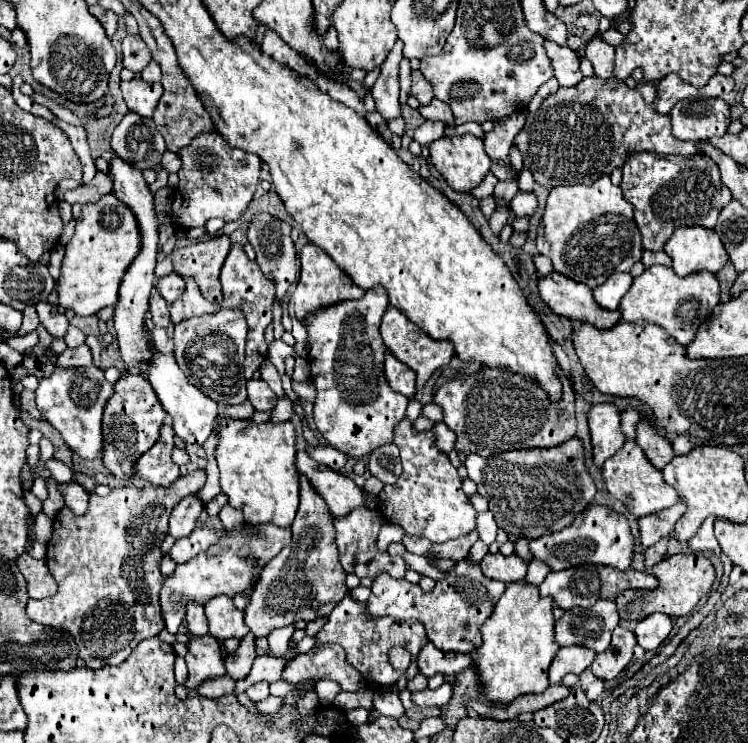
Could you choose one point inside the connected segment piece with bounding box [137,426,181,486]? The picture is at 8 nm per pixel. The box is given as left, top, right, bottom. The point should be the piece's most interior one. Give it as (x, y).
(156, 465)

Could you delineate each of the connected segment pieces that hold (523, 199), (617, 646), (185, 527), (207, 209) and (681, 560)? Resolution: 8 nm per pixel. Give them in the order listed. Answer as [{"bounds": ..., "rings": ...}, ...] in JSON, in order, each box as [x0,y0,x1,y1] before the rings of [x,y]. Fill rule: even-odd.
[{"bounds":[511,192,537,218],"rings":[[[519,192],[513,200],[511,200],[511,210],[521,218],[521,216],[533,216],[537,210],[537,198],[533,192],[523,194]]]},{"bounds":[591,626,637,680],"rings":[[[617,626],[613,630],[611,646],[603,654],[595,656],[591,664],[591,672],[601,680],[613,680],[631,662],[635,644],[637,644],[635,634],[631,630]]]},{"bounds":[167,496,203,538],"rings":[[[197,496],[183,498],[171,512],[167,534],[173,538],[185,538],[197,526],[197,518],[201,510],[203,510],[203,504]]]},{"bounds":[171,132,261,230],"rings":[[[207,132],[207,136],[197,136],[183,152],[179,152],[183,162],[179,174],[177,192],[173,192],[171,216],[177,228],[189,230],[205,226],[211,218],[223,218],[225,222],[237,220],[249,206],[255,188],[259,184],[261,160],[257,154],[249,154],[239,148],[231,148],[221,134]]]},{"bounds":[615,554,715,622],"rings":[[[703,554],[669,556],[667,560],[655,564],[651,568],[651,574],[659,580],[659,586],[655,590],[651,590],[651,592],[627,590],[615,600],[621,620],[639,622],[653,612],[663,612],[667,616],[689,616],[689,612],[693,612],[693,608],[697,606],[697,600],[701,600],[707,594],[707,590],[711,590],[711,586],[715,582],[713,564]]]}]

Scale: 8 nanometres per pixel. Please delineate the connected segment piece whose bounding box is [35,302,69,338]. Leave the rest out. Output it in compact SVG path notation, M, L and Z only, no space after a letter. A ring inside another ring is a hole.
M43 302L43 304L37 304L37 314L39 314L39 322L41 326L53 336L53 338L65 338L67 334L67 318L63 314L51 314L51 304L49 302Z

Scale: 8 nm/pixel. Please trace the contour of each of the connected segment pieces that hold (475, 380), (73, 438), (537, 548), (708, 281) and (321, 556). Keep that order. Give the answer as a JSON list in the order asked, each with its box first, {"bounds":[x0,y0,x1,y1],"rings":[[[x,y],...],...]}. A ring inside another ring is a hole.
[{"bounds":[433,368,575,458],"rings":[[[481,368],[481,372],[467,376],[467,380],[465,378],[449,380],[437,390],[437,394],[433,396],[433,402],[437,402],[443,408],[445,424],[457,434],[455,448],[465,454],[479,454],[483,458],[489,458],[493,454],[501,454],[507,450],[553,448],[575,436],[575,392],[561,368],[557,368],[557,374],[563,382],[563,398],[559,402],[551,402],[547,394],[535,382],[525,380],[523,376],[515,376],[509,372],[491,370],[491,368]]]},{"bounds":[37,368,113,460],"rings":[[[55,368],[49,378],[41,378],[37,386],[37,408],[41,416],[61,432],[65,444],[79,454],[83,460],[93,460],[103,450],[101,416],[107,400],[111,398],[113,386],[103,378],[103,370],[89,368]]]},{"bounds":[529,504,633,572],"rings":[[[591,504],[579,516],[575,516],[575,522],[569,524],[567,528],[541,536],[537,540],[529,540],[529,552],[535,560],[545,562],[551,572],[575,568],[583,564],[603,564],[603,566],[627,570],[633,558],[633,536],[627,520],[621,514],[613,512],[607,506]]]},{"bounds":[619,266,719,346],"rings":[[[651,266],[639,278],[633,280],[629,292],[619,304],[621,320],[625,322],[653,322],[667,330],[681,346],[687,346],[697,328],[707,322],[713,308],[719,304],[719,282],[709,272],[697,272],[697,276],[679,278],[667,266]]]},{"bounds":[245,476,345,636],"rings":[[[301,476],[301,504],[291,526],[293,542],[283,548],[267,568],[263,568],[257,584],[249,594],[249,606],[245,608],[245,622],[255,636],[267,636],[275,628],[295,624],[299,620],[313,622],[327,618],[331,610],[345,598],[345,572],[339,564],[339,552],[335,544],[333,516],[325,500],[311,486],[307,476]]]}]

